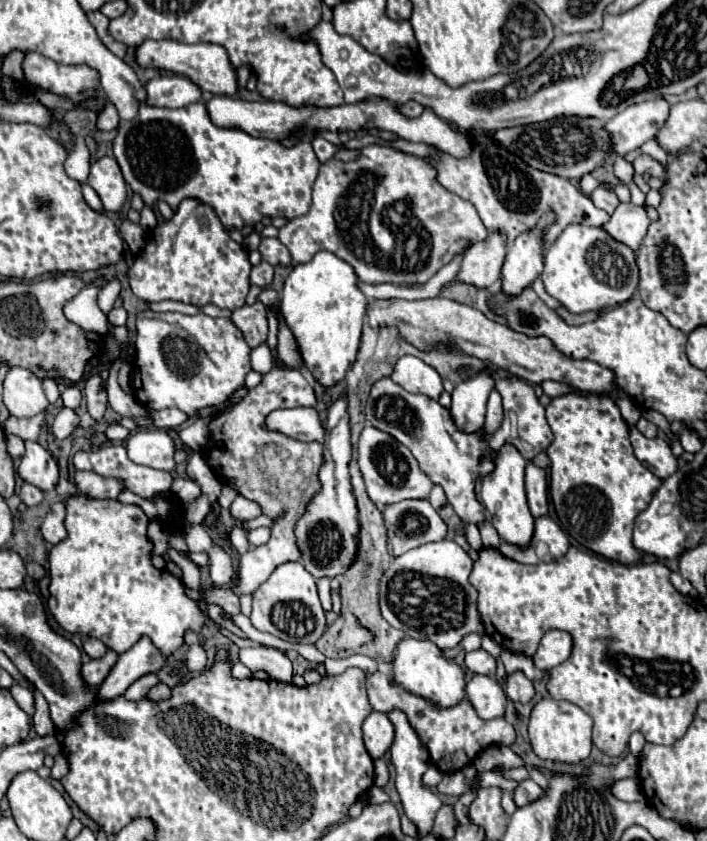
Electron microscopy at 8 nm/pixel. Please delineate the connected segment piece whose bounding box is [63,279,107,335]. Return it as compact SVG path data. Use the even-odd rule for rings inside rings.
M97 279L93 285L83 287L79 291L79 295L75 295L71 301L65 303L63 313L65 317L79 325L85 331L95 331L99 335L107 333L107 317L101 313L101 309L97 307L97 293L103 285L103 279Z

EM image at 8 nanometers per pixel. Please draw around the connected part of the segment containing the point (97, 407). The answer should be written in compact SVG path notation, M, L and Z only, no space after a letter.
M91 375L87 381L85 381L85 399L87 399L87 409L89 409L89 415L99 421L103 419L103 413L107 409L107 387L101 379L101 375Z

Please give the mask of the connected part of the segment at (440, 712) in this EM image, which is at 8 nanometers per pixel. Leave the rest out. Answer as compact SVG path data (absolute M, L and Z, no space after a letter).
M373 673L367 677L367 693L369 702L375 711L391 711L391 709L401 709L407 713L411 727L419 735L421 743L427 747L431 761L439 767L439 771L449 773L449 771L461 771L463 767L471 765L473 759L489 745L513 745L515 743L515 729L509 725L503 717L483 721L477 717L475 709L467 699L457 703L455 707L439 707L429 699L423 699L419 695L411 695L403 687L391 687L387 681L387 675L383 673Z

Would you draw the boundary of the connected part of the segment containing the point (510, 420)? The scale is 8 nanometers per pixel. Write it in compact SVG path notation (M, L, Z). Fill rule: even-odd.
M521 387L517 393L505 395L503 397L503 411L505 411L505 419L489 441L491 449L501 449L503 445L509 443L509 445L517 447L517 451L525 459L531 459L535 453L541 453L549 447L549 443L553 441L553 431L545 419L545 409L539 405L533 387Z

